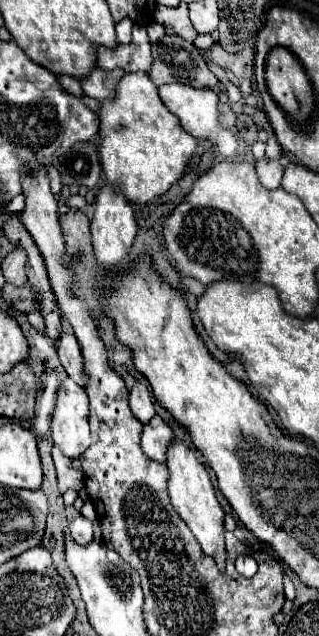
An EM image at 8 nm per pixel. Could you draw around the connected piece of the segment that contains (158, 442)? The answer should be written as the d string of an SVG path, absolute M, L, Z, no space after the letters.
M156 415L150 425L144 425L142 449L150 459L158 463L166 463L166 451L172 445L172 439L174 439L172 429Z

